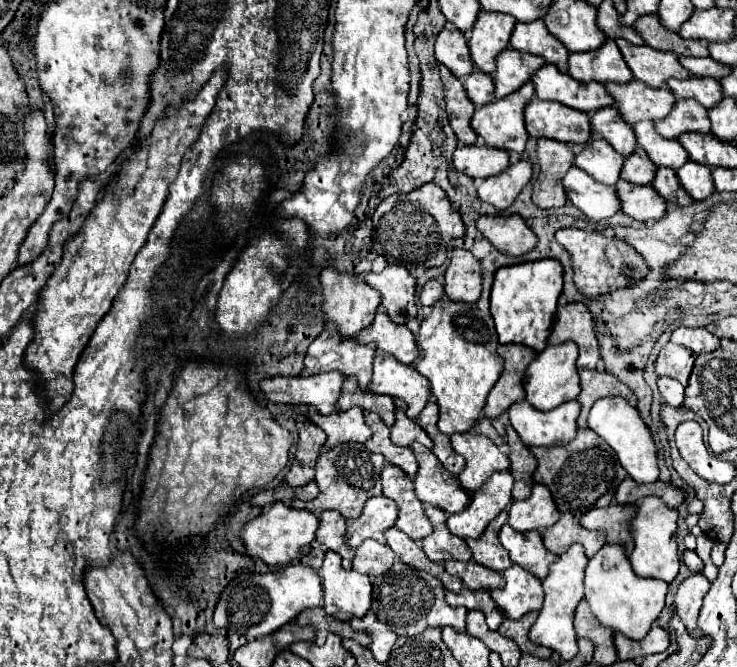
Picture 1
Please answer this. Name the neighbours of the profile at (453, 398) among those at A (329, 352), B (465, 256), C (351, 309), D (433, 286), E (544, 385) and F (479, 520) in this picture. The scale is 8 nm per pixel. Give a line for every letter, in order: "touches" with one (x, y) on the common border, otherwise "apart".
A: apart
B: touches (459, 301)
C: apart
D: touches (436, 301)
E: apart
F: apart

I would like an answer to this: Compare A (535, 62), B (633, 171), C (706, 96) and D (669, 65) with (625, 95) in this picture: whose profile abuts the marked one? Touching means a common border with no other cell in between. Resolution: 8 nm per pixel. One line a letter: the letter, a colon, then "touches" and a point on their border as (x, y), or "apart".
A: apart
B: apart
C: touches (670, 90)
D: touches (648, 84)

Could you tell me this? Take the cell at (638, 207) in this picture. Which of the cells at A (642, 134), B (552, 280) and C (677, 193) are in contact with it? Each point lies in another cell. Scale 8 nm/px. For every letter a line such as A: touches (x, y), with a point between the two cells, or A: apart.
A: apart
B: apart
C: touches (658, 193)

